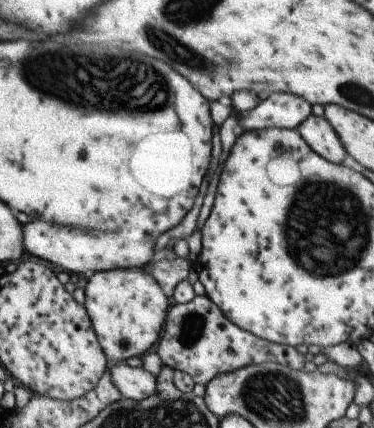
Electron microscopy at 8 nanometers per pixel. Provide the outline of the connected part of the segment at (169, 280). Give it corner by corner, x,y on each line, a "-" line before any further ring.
167,251
158,255
144,270
156,280
162,292
170,299
176,284
187,280
188,269
191,267
185,259
175,257

